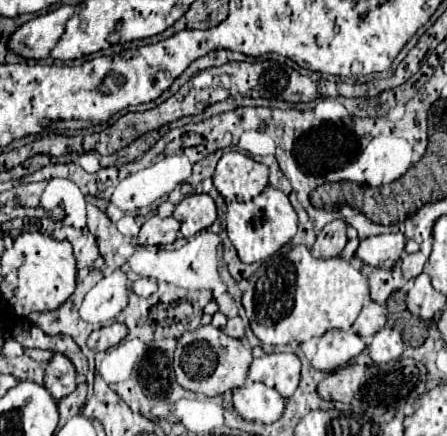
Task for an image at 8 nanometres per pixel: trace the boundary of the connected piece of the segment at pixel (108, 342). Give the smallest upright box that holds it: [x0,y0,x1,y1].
[88,324,128,352]

